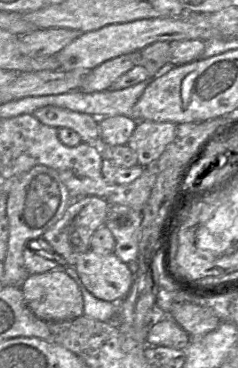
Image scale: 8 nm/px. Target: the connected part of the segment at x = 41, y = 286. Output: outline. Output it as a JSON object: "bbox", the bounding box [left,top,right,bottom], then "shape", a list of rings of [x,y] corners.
{"bbox":[20,271,83,322],"shape":[[[64,271],[31,274],[20,289],[27,307],[38,319],[61,322],[83,315],[81,291]]]}

